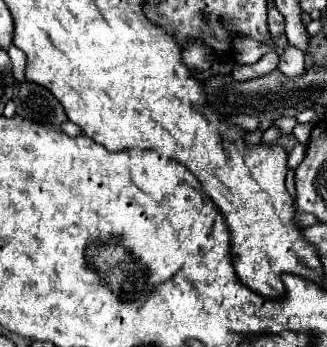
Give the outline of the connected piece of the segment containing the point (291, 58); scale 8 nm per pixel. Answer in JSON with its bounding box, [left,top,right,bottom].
[278,46,306,78]

